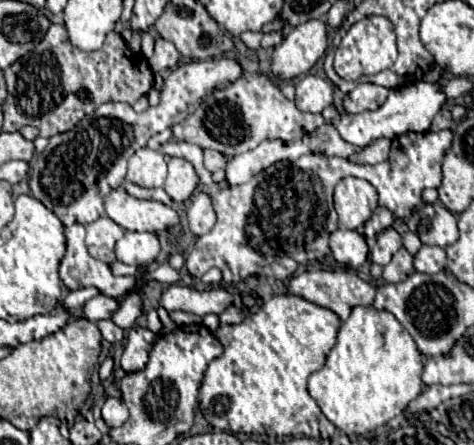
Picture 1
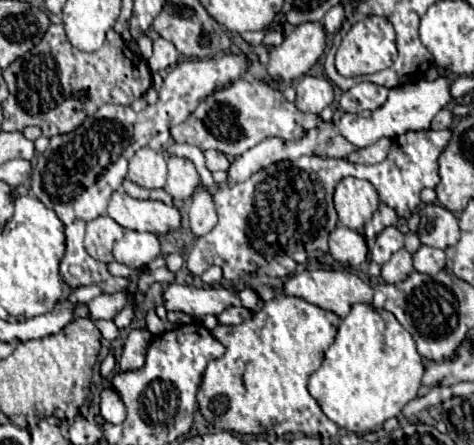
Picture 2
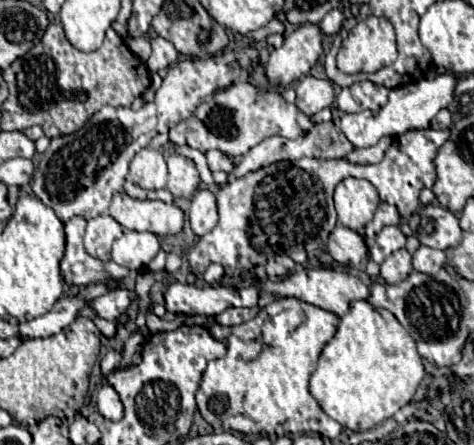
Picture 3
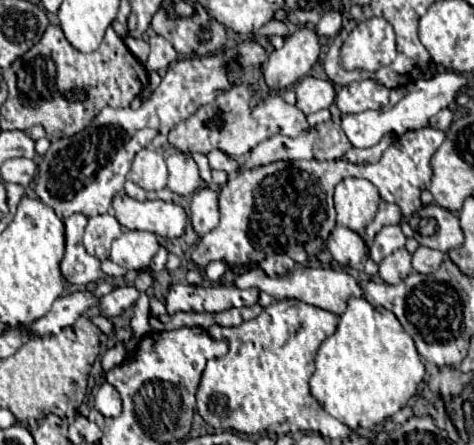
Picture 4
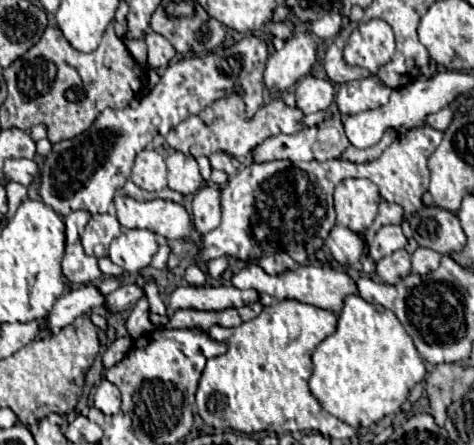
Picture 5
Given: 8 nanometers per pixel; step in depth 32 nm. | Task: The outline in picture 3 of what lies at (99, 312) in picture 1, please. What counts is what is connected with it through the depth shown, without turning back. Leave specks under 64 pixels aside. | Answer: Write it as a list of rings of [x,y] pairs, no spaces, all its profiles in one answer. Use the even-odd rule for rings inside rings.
[[[118,288],[112,290],[96,300],[92,300],[92,308],[96,310],[96,316],[102,316],[106,320],[116,320],[120,314],[126,312],[126,308],[136,300],[136,290]]]

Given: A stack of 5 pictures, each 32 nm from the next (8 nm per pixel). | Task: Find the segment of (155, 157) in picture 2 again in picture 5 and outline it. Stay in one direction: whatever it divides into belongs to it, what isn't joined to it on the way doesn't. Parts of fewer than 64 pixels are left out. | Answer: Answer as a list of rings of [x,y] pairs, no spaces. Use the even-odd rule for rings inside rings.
[[[144,148],[134,162],[130,180],[148,192],[166,188],[166,162],[154,148]]]

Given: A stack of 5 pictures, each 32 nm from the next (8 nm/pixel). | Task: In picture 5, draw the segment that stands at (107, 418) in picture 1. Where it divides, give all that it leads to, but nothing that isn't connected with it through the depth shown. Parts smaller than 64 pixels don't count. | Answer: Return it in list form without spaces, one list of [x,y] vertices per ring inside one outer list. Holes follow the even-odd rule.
[[[102,378],[94,394],[94,406],[104,414],[116,414],[120,410],[120,390],[116,384]]]

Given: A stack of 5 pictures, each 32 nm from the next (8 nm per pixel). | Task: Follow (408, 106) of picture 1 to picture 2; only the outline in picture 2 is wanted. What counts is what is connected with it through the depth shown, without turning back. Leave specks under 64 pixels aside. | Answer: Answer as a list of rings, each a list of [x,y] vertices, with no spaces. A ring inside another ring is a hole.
[[[440,76],[440,78],[432,80],[432,82],[418,80],[418,82],[412,82],[412,84],[404,84],[404,86],[398,86],[398,88],[392,88],[384,106],[380,106],[374,112],[364,110],[364,112],[358,112],[358,114],[344,114],[340,118],[338,128],[340,128],[342,136],[346,140],[350,140],[356,148],[366,148],[366,146],[374,144],[376,140],[380,140],[382,136],[396,138],[396,136],[402,136],[408,130],[428,130],[432,118],[444,106],[448,106],[450,100],[452,100],[450,84],[452,84],[450,78]]]

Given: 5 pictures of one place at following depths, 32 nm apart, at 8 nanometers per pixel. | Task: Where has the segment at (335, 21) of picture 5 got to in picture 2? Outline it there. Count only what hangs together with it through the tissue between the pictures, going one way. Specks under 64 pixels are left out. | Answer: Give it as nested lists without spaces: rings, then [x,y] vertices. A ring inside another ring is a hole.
[[[338,4],[336,8],[332,8],[332,10],[324,16],[324,20],[322,20],[324,32],[330,32],[330,34],[338,32],[340,26],[342,26],[342,20],[344,20],[344,8]]]

